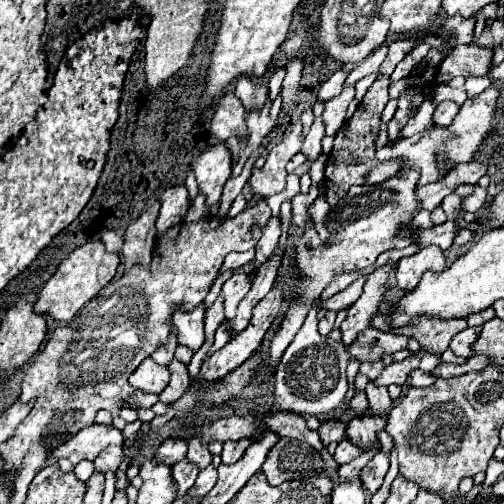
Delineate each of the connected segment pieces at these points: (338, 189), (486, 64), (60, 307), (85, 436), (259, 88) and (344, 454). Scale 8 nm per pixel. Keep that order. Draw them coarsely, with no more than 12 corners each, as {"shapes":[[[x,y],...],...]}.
{"shapes":[[[422,36],[392,42],[358,110],[334,136],[326,202],[336,208],[352,184],[382,184],[402,158],[380,162],[374,142],[388,80]],[[456,46],[444,58],[436,80],[486,76],[494,48]],[[100,240],[76,248],[34,310],[70,322],[116,274]],[[92,424],[48,460],[94,460],[110,444],[124,444],[114,426]],[[238,78],[234,92],[246,110],[262,108],[268,86]],[[350,440],[338,444],[334,460],[348,464],[358,458],[362,448],[354,446]]]}

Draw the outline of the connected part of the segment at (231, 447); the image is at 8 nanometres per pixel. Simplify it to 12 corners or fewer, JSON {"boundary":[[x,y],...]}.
{"boundary":[[224,442],[222,464],[238,462],[250,442]]}

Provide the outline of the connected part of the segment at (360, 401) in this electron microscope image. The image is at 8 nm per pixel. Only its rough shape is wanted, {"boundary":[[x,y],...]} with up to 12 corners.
{"boundary":[[355,391],[350,408],[357,414],[369,408],[366,393]]}

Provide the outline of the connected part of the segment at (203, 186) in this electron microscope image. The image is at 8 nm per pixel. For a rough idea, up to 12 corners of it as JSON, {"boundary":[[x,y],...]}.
{"boundary":[[216,144],[194,160],[200,192],[214,206],[232,174],[232,154]]}

